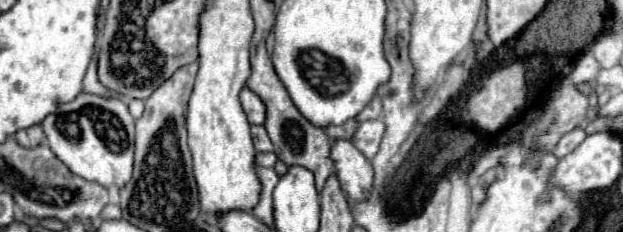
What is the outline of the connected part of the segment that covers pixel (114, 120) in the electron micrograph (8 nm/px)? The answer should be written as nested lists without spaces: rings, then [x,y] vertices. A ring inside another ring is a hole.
[[[79,94],[73,102],[59,106],[59,112],[43,120],[47,142],[55,156],[77,176],[97,182],[103,188],[123,188],[133,172],[135,120],[121,100],[103,100],[91,94]]]

